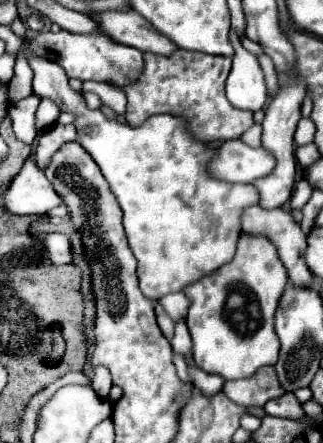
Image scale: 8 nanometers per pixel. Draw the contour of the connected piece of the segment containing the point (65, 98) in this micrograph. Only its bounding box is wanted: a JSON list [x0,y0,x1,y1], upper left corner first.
[21,41,259,301]

